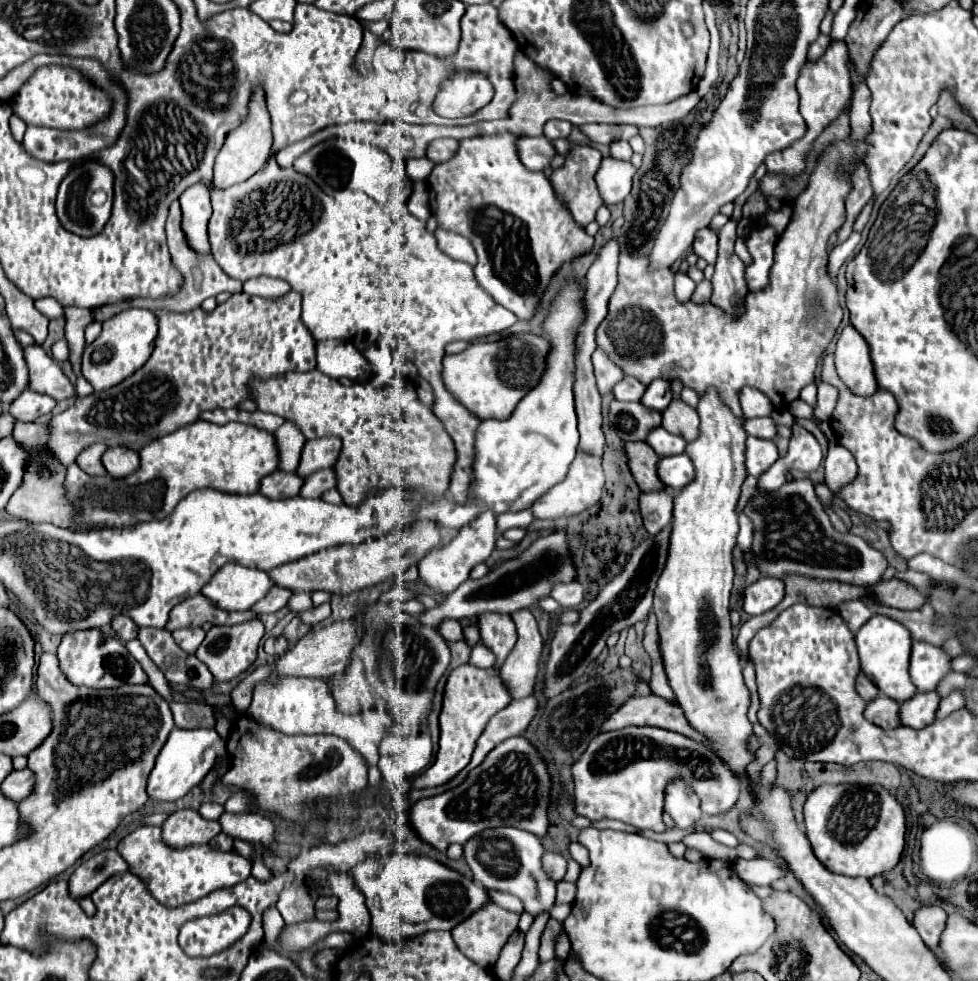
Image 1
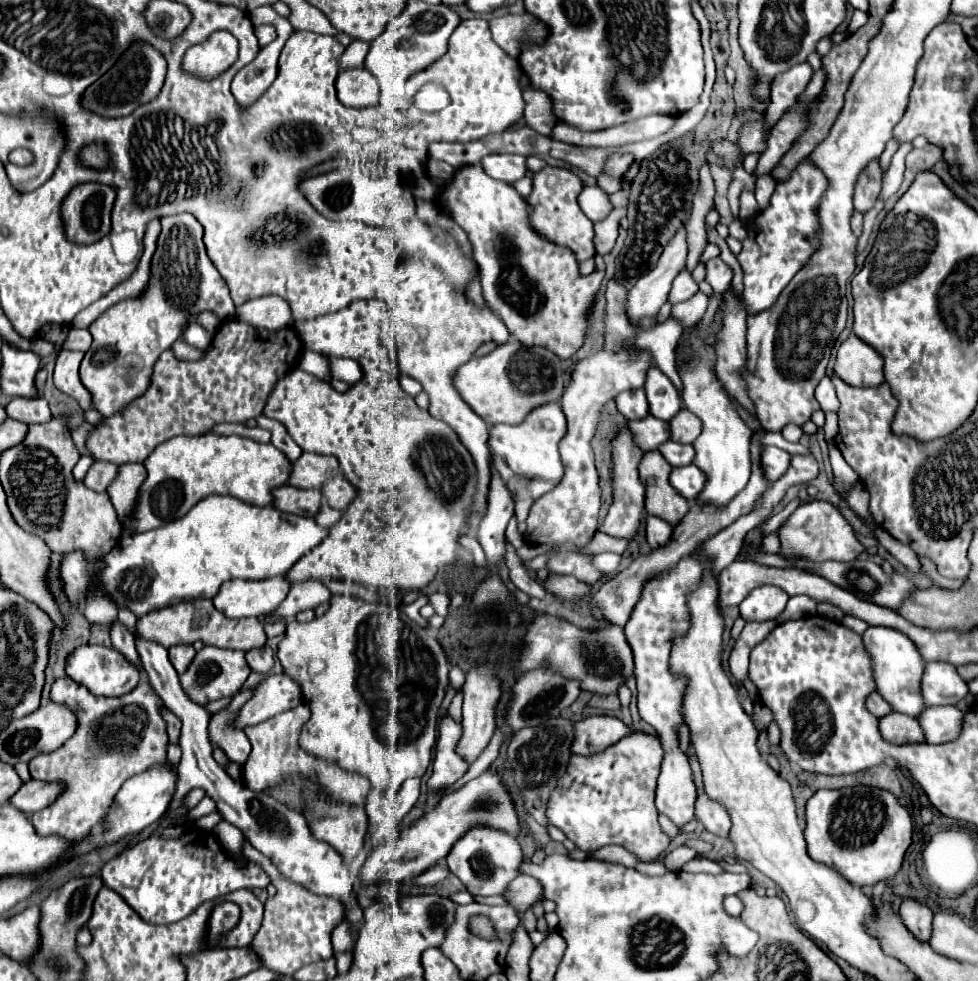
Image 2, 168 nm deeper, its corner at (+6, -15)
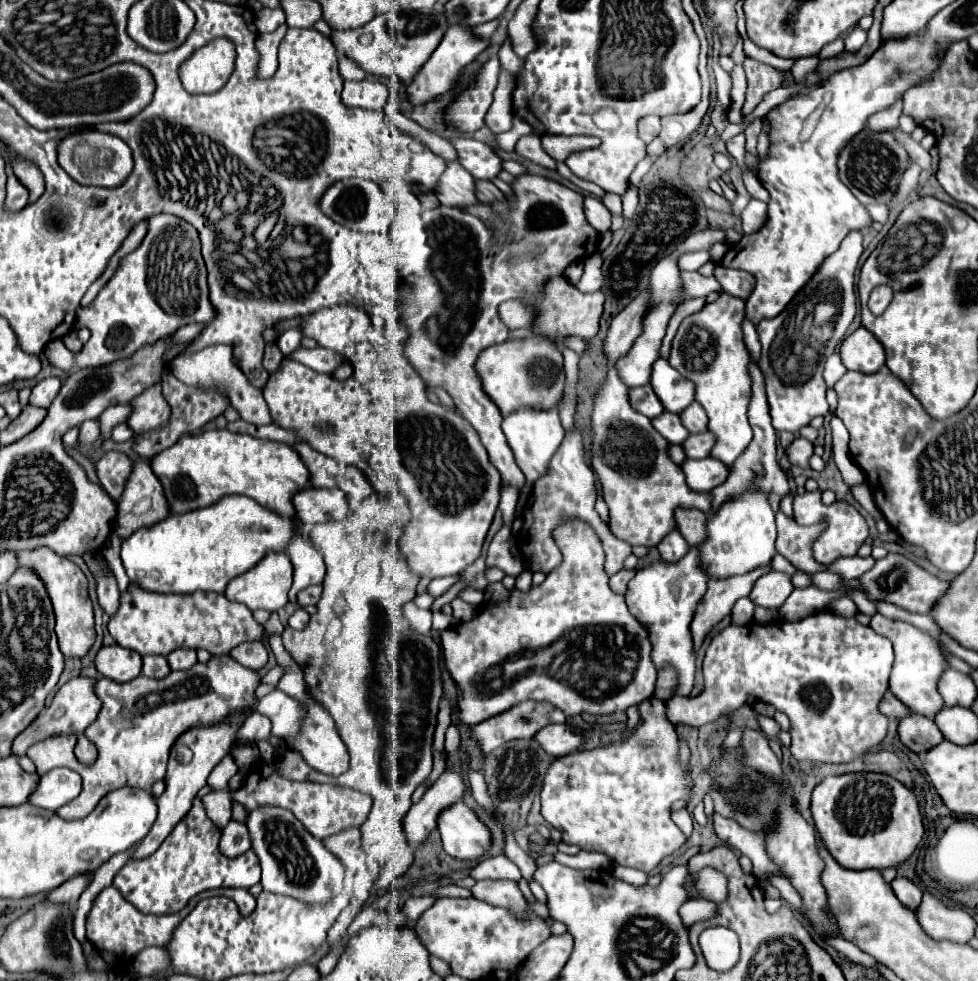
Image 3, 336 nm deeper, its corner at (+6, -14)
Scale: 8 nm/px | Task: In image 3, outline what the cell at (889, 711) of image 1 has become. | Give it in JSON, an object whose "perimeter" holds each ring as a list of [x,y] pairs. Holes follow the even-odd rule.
{"perimeter":[[[910,714],[908,718],[900,720],[898,736],[900,736],[902,744],[916,754],[930,750],[932,746],[936,746],[944,740],[944,736],[936,728],[936,724],[930,718],[918,716],[918,714]]]}

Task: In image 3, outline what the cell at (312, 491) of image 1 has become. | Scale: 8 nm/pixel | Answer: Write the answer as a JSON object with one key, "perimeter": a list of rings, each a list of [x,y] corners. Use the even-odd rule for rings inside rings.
{"perimeter":[[[352,466],[352,472],[346,474],[346,476],[340,480],[338,486],[340,486],[340,490],[344,490],[348,502],[350,502],[350,500],[360,502],[360,500],[364,500],[364,498],[368,498],[368,496],[372,494],[372,486],[368,484],[366,476],[364,476],[358,468],[354,468],[354,466]]]}

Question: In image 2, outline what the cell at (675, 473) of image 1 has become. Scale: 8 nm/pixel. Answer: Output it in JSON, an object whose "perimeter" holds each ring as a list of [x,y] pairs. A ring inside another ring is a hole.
{"perimeter":[[[696,465],[672,469],[672,487],[676,487],[676,491],[680,491],[680,495],[684,495],[688,501],[694,501],[700,495],[704,483],[706,483],[706,475]]]}

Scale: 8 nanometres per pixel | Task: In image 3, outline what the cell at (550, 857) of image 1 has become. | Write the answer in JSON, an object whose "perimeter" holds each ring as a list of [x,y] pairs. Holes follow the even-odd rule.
{"perimeter":[[[478,880],[472,888],[472,896],[492,906],[502,906],[518,916],[532,912],[530,904],[518,888],[518,882],[512,880]]]}

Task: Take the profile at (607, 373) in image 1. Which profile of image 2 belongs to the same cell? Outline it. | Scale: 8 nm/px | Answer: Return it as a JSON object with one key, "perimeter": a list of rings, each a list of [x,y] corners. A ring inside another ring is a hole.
{"perimeter":[[[598,351],[582,361],[576,363],[572,371],[572,379],[566,387],[562,397],[562,411],[568,419],[566,435],[560,441],[560,459],[564,463],[564,477],[562,481],[534,501],[530,515],[528,515],[528,529],[524,533],[524,541],[532,547],[536,545],[552,545],[548,559],[548,569],[552,573],[566,573],[576,575],[580,581],[598,583],[604,573],[592,565],[592,555],[580,553],[582,547],[594,537],[598,509],[600,509],[600,487],[598,487],[598,473],[594,467],[594,453],[590,447],[590,439],[594,435],[600,409],[606,401],[614,399],[622,391],[640,389],[646,381],[646,371],[652,365],[652,353],[642,351]]]}

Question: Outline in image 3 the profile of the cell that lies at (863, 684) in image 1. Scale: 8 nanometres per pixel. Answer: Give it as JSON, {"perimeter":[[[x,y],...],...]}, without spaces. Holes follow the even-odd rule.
{"perimeter":[[[886,692],[886,694],[882,696],[878,708],[880,708],[880,712],[882,712],[884,716],[888,716],[888,718],[898,718],[898,720],[910,714],[910,710],[908,710],[894,694],[890,694],[890,692]]]}

